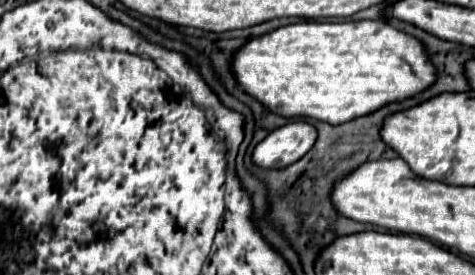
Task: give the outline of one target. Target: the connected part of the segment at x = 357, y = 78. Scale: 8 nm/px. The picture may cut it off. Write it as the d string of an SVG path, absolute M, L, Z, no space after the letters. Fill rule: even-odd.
M357 20L357 22L303 22L303 24L289 24L289 26L281 26L265 36L253 38L247 42L247 46L243 46L233 60L233 72L239 80L239 84L245 88L247 94L259 98L271 112L281 114L281 116L307 116L307 118L315 118L315 120L325 120L329 124L345 124L351 122L355 118L367 116L375 110L381 110L387 104L393 102L403 102L407 98L413 98L417 94L421 94L423 90L427 90L429 86L435 84L437 80L437 68L433 66L431 58L425 52L425 44L421 44L421 40L417 40L411 34L405 34L397 28L393 28L389 22L385 20Z

